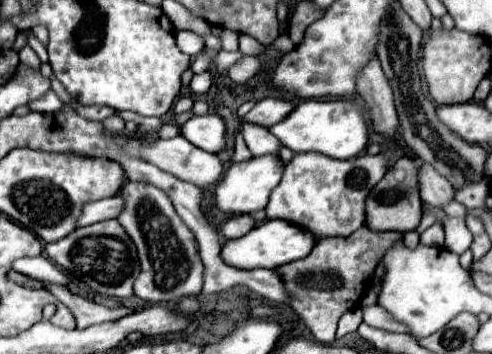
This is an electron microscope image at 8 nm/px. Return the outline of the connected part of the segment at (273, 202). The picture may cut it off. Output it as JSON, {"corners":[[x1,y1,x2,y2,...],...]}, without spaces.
{"corners":[[306,152,306,154,296,154,290,164,286,164,284,178,282,182,274,188,270,202,266,206,266,218,282,218,290,220,292,224,298,224,316,236,350,236,356,232,360,226,366,222,366,198,370,190,384,178,388,172,388,160,384,154,360,154,350,160,334,160,330,156,318,154,318,152]]}

